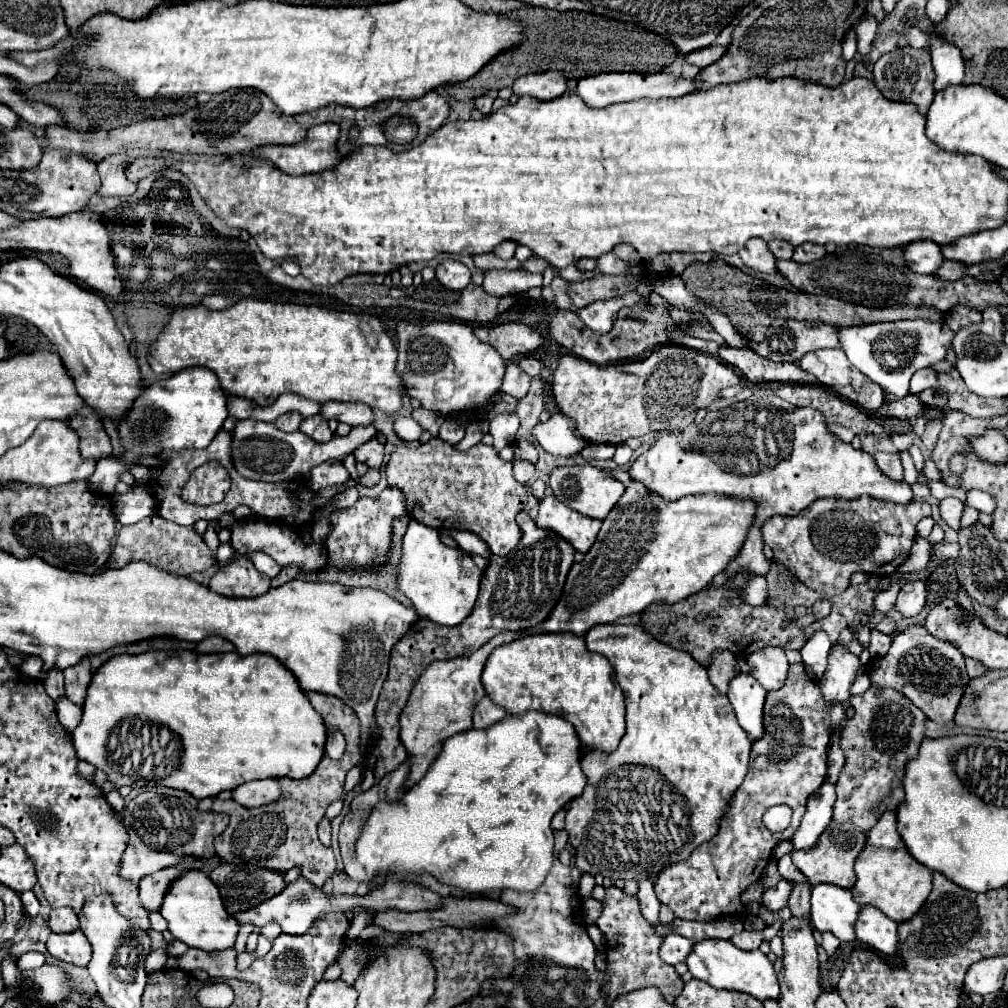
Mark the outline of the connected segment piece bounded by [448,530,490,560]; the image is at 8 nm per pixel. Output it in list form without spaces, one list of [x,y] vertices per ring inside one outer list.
[[[452,530],[448,532],[458,544],[462,550],[466,550],[468,554],[478,554],[482,558],[490,558],[490,550],[486,548],[486,544],[482,544],[482,540],[478,540],[478,536],[470,534],[470,532],[458,532],[458,530]]]

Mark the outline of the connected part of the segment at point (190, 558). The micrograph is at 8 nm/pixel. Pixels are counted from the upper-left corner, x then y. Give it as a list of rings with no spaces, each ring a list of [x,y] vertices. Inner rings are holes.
[[[158,514],[150,516],[138,524],[132,526],[122,526],[118,532],[118,540],[116,546],[112,550],[112,556],[108,560],[110,568],[122,568],[128,562],[136,562],[142,560],[146,564],[154,564],[156,568],[162,568],[170,574],[180,574],[180,576],[188,576],[194,572],[204,572],[210,566],[216,564],[216,560],[212,558],[210,548],[206,546],[206,542],[194,532],[194,528],[186,528],[186,526],[178,526],[174,522],[162,520]]]

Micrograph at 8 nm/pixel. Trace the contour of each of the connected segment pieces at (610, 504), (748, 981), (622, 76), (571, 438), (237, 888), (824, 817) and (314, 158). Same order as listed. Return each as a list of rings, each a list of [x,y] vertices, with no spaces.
[[[590,464],[554,468],[552,476],[550,476],[550,488],[562,504],[566,504],[568,508],[572,508],[584,516],[596,518],[596,520],[604,520],[608,516],[608,512],[616,506],[616,502],[622,498],[622,492],[626,490],[626,486],[622,482],[614,480],[610,474],[606,474],[600,468],[594,468]]]
[[[700,940],[692,946],[690,956],[686,956],[686,964],[694,978],[708,982],[714,988],[746,992],[758,1000],[766,1000],[766,998],[778,1000],[778,994],[780,994],[778,976],[774,972],[770,958],[760,950],[746,952],[746,950],[734,948],[730,940]]]
[[[618,72],[618,74],[594,74],[578,80],[578,96],[584,98],[588,106],[604,108],[614,102],[630,102],[638,98],[676,98],[682,94],[694,92],[694,80],[684,80],[684,78],[672,78],[670,74],[656,72],[650,76],[638,76],[638,72]]]
[[[560,412],[552,414],[548,422],[536,424],[532,428],[532,438],[546,452],[550,452],[554,456],[564,456],[564,458],[582,452],[582,448],[586,446],[586,442],[574,428],[574,422]]]
[[[220,864],[210,872],[212,882],[216,882],[224,906],[230,914],[244,912],[276,896],[284,890],[282,872],[266,872],[264,868],[238,868],[236,864]]]
[[[824,782],[822,788],[818,788],[818,792],[814,792],[814,796],[810,796],[806,814],[804,814],[796,834],[792,836],[794,850],[810,848],[812,844],[818,842],[820,834],[830,824],[834,800],[836,800],[836,786],[830,782]]]
[[[318,124],[308,130],[306,140],[290,146],[274,146],[256,148],[254,152],[246,152],[248,156],[262,156],[270,160],[276,168],[286,174],[310,174],[324,172],[338,164],[338,124]]]

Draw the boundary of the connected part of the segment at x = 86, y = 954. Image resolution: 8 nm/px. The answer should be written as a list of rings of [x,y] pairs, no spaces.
[[[82,930],[68,934],[52,934],[48,938],[48,952],[64,962],[72,962],[76,966],[88,966],[92,948]]]

